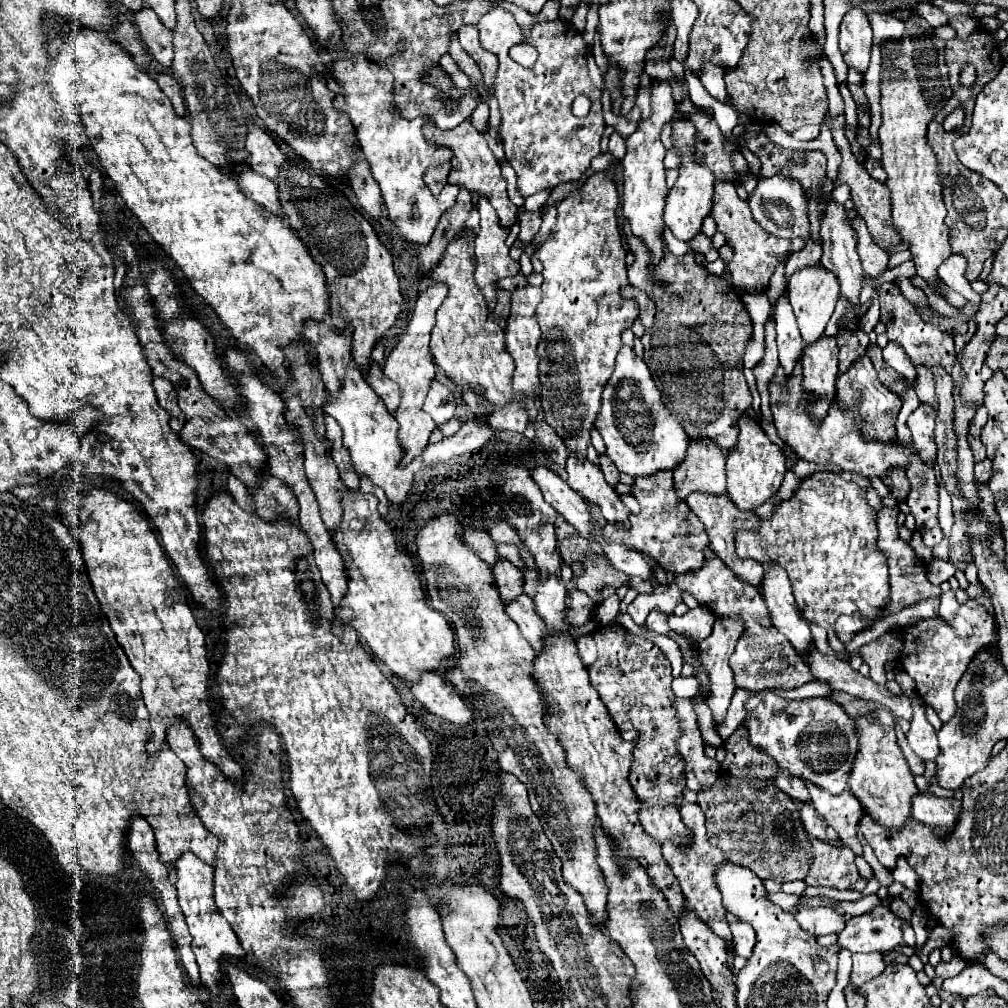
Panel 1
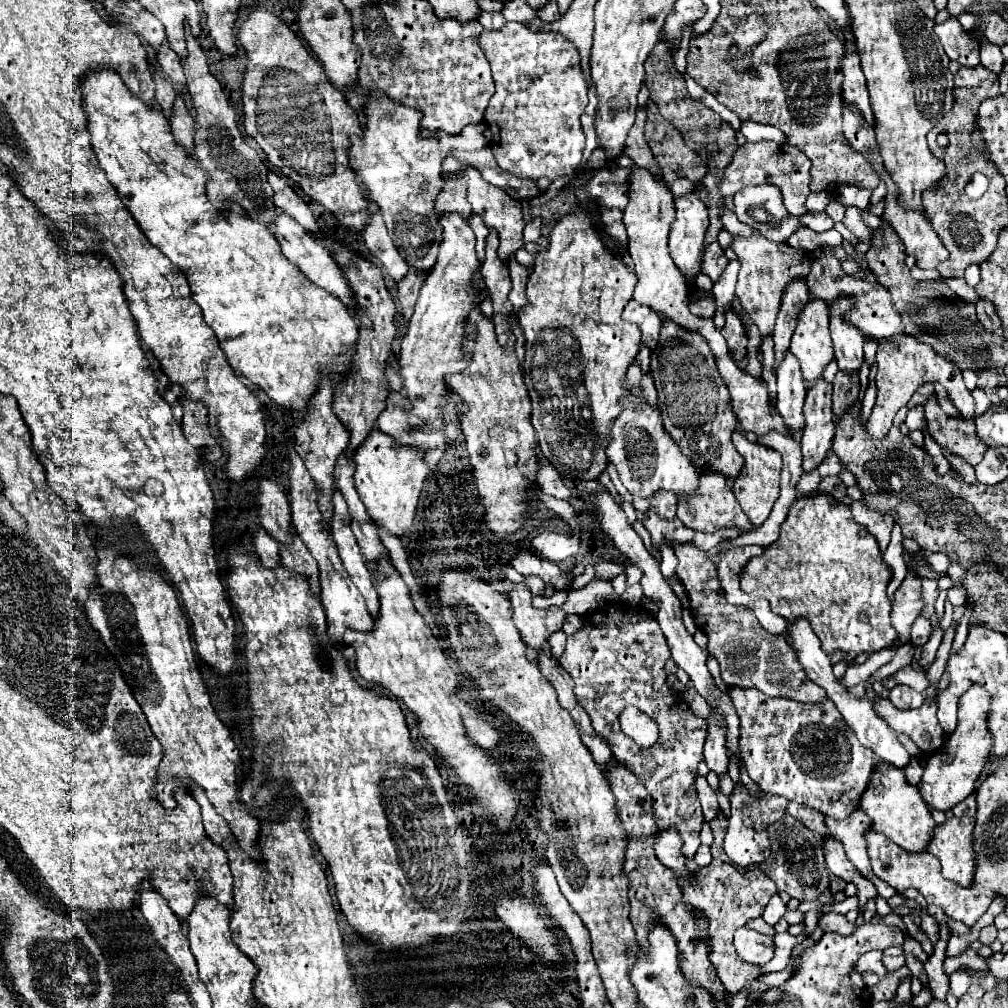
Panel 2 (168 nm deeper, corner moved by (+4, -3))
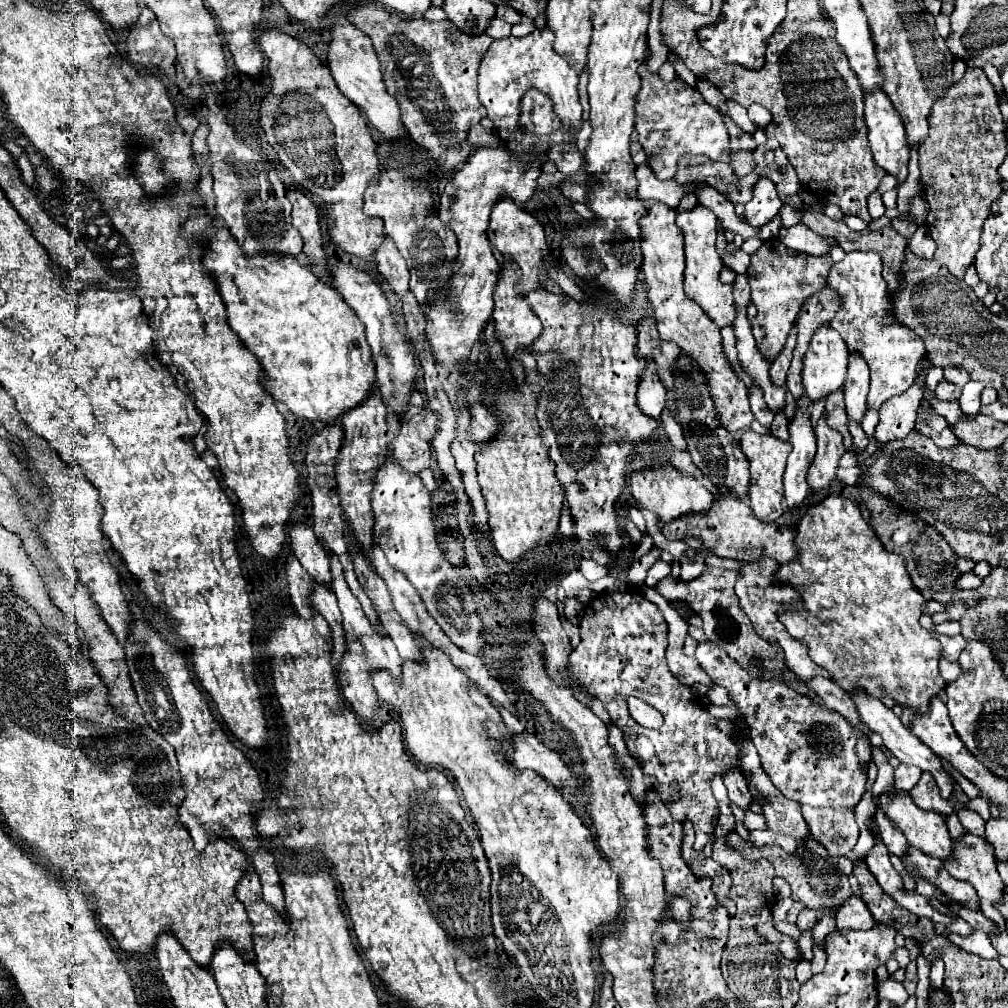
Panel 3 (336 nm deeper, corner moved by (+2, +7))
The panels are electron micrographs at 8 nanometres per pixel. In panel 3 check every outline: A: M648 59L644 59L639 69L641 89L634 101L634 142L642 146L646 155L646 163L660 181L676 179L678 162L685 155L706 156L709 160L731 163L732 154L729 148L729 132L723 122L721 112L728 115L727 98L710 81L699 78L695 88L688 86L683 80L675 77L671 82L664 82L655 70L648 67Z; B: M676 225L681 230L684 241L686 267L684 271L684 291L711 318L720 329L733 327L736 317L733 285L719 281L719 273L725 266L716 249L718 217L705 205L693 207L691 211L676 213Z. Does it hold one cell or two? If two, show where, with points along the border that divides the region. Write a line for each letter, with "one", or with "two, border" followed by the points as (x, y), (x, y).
A: two, border (694, 89), (708, 103), (721, 111)
B: one

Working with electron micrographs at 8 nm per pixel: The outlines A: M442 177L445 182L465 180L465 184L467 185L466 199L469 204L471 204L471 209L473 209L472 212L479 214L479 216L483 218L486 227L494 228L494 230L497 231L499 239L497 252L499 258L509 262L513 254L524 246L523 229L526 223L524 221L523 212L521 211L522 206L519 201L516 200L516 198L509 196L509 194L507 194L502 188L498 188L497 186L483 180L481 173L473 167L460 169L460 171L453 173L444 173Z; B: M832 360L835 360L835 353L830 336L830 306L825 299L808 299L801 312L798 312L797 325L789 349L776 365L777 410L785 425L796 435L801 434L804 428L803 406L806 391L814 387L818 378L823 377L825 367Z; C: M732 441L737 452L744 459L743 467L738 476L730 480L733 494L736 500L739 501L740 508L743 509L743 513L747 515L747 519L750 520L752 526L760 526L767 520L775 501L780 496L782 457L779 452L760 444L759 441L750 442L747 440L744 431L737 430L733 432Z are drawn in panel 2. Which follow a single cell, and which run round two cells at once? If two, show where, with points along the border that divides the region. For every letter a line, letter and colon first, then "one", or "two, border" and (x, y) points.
A: one
B: two, border (789, 348), (798, 361), (799, 370), (802, 373), (807, 388)
C: one

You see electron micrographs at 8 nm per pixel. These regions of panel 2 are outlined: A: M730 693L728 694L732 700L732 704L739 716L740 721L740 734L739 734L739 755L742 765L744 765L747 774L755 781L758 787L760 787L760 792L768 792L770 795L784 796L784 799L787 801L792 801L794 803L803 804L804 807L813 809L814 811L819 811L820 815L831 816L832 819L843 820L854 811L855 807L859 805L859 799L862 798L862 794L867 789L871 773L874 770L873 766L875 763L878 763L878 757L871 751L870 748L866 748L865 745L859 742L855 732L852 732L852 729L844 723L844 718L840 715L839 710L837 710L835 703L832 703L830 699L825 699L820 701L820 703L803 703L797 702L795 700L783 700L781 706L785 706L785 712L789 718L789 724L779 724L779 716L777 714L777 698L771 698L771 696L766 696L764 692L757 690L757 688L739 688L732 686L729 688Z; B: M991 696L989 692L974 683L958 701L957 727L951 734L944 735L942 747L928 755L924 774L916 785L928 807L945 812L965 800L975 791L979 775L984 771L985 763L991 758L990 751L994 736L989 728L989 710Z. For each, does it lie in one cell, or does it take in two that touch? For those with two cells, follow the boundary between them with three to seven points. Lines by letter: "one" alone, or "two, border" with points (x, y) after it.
A: one
B: one

